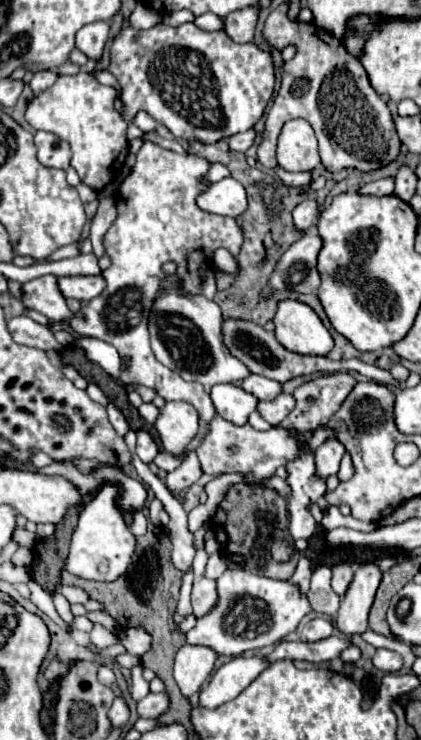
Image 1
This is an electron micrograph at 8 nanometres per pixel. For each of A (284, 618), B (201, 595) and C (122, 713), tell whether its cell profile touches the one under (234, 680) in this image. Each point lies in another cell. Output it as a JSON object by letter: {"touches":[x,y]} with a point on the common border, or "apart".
{"A":{"touches":[238,655]},"B":"apart","C":"apart"}

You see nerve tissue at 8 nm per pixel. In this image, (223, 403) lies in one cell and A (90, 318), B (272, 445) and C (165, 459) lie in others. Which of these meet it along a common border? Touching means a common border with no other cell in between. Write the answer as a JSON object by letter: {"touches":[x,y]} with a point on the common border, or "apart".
{"A":{"touches":[212,403]},"B":{"touches":[230,421]},"C":"apart"}

